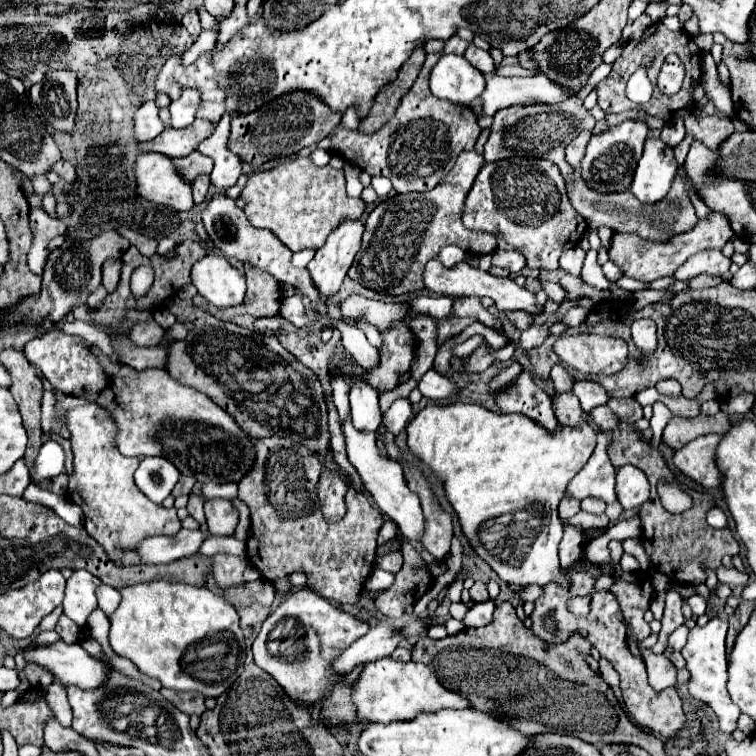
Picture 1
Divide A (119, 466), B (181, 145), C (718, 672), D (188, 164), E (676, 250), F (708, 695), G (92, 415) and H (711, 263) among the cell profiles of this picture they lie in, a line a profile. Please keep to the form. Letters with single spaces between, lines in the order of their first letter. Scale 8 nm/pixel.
A G
B
C F
D
E
H

